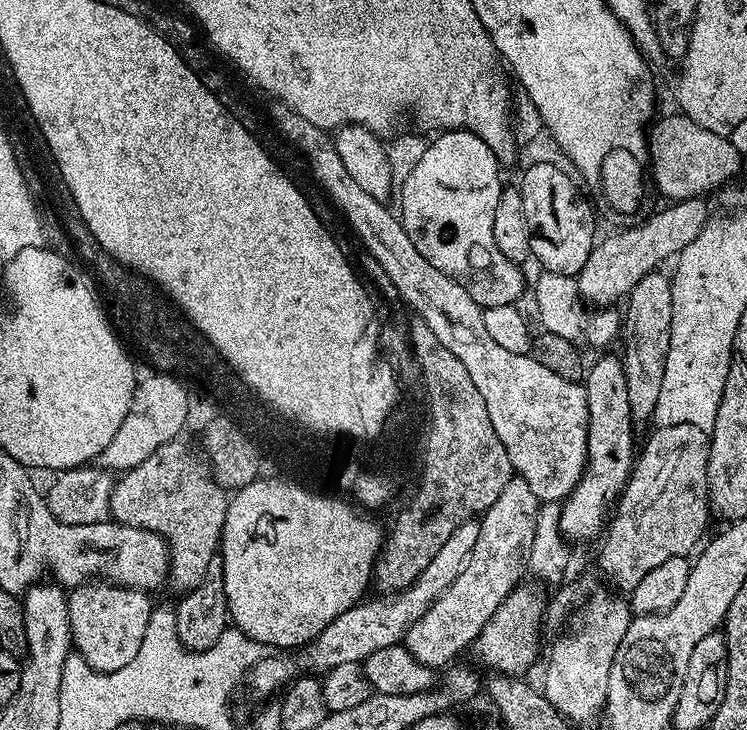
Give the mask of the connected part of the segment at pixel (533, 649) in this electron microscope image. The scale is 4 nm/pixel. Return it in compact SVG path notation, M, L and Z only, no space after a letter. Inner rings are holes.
M526 584L519 585L503 600L489 622L486 622L473 644L472 654L490 668L489 671L499 675L525 675L524 672L531 668L540 650L540 634L542 624L546 622L547 605L547 599L544 600L534 589Z

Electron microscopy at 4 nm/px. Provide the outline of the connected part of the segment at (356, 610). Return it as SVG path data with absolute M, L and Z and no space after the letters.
M479 519L462 522L462 526L458 526L458 530L450 534L446 546L442 546L442 550L434 554L430 566L426 566L426 570L406 590L377 595L377 600L365 599L346 610L346 614L338 614L338 618L334 618L334 622L330 622L330 626L326 626L322 634L318 634L312 643L304 645L295 654L265 654L249 670L246 688L256 696L272 696L276 691L279 693L285 686L292 684L301 673L323 674L334 666L360 664L370 654L374 654L374 650L383 650L386 646L401 643L410 626L414 626L414 622L418 622L418 618L426 614L426 610L430 610L442 590L446 590L446 586L450 586L450 582L454 582L458 574L462 574L462 566L466 566L474 550L474 542L478 542L479 529Z

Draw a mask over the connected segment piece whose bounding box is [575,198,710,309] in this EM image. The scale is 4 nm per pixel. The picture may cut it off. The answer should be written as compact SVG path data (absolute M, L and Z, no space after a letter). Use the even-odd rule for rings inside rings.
M677 200L669 203L668 208L656 212L645 224L636 224L633 228L624 228L613 236L597 239L590 250L590 258L586 258L586 266L582 266L580 275L575 277L577 289L585 305L597 309L607 309L623 301L634 286L651 272L657 271L663 260L671 261L680 255L690 242L703 230L710 219L708 200Z

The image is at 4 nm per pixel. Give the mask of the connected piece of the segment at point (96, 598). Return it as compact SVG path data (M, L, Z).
M107 582L79 584L67 593L72 647L95 672L122 670L138 654L146 626L150 626L153 601L149 593Z

